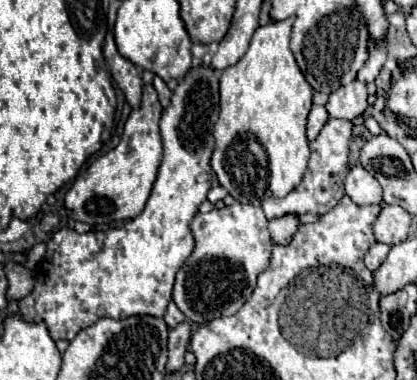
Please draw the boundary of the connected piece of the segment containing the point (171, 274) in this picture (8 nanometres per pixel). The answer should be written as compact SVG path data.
M193 64L189 72L179 80L179 86L173 90L169 106L161 116L161 138L163 138L163 160L159 166L157 180L153 184L153 192L139 216L127 220L121 228L113 228L107 232L87 232L77 234L73 228L59 230L47 244L47 254L37 272L37 284L31 294L19 300L19 312L25 320L39 322L43 320L51 332L53 340L73 340L75 334L103 316L111 316L115 320L151 314L163 316L167 304L171 302L171 290L175 282L177 270L183 266L187 256L195 248L195 240L191 234L191 220L199 210L199 204L207 198L211 188L213 170L211 170L211 154L215 150L213 126L219 116L219 74L209 64Z

